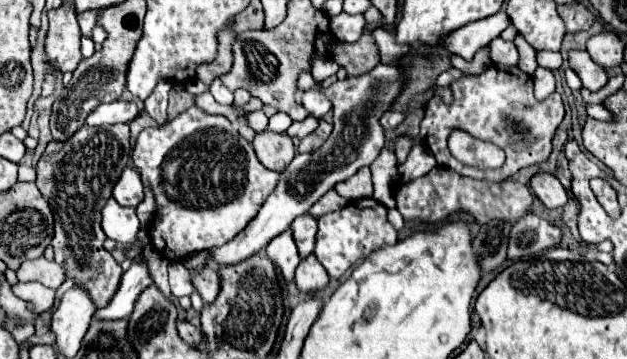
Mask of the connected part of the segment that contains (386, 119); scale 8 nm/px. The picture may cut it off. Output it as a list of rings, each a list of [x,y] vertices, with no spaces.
[[[387,111],[387,113],[381,117],[381,125],[383,125],[385,129],[393,129],[396,128],[399,123],[402,123],[405,117],[403,113]]]

